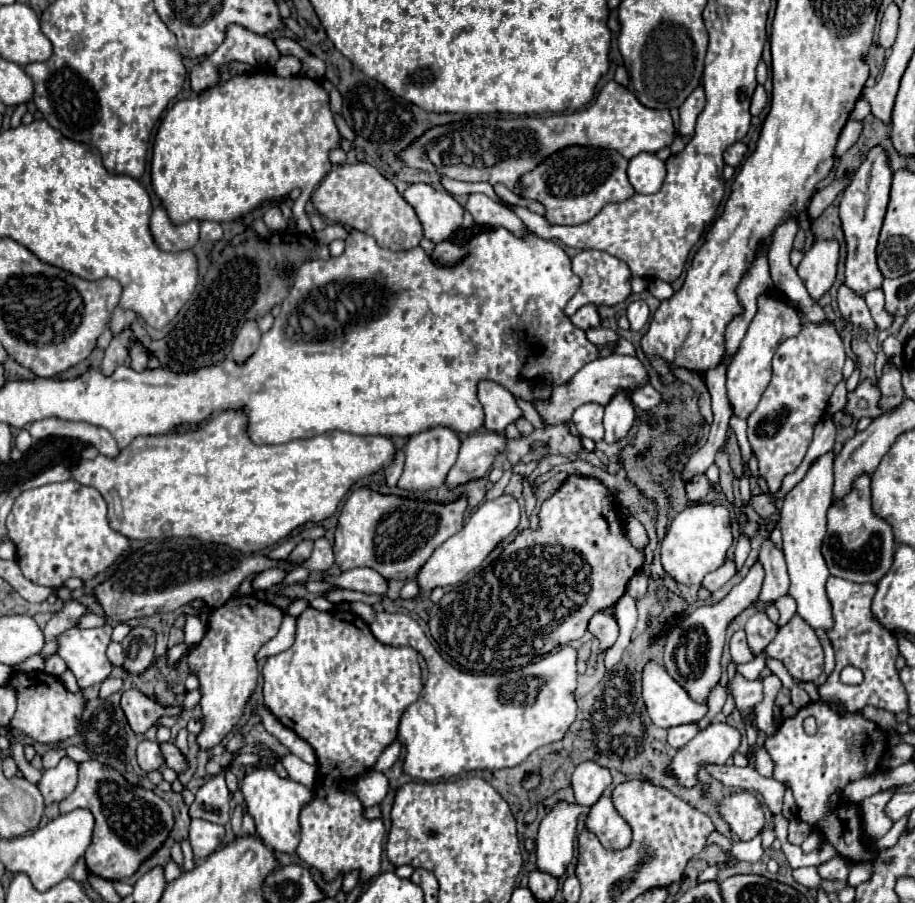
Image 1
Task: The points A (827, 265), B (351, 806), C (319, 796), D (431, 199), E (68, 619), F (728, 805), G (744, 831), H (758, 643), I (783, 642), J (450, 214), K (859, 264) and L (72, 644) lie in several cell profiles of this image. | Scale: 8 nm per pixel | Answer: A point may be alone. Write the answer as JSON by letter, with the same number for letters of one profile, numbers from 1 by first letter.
{"A":1,"B":2,"C":2,"D":3,"E":4,"F":5,"G":5,"H":6,"I":7,"J":3,"K":8,"L":9}

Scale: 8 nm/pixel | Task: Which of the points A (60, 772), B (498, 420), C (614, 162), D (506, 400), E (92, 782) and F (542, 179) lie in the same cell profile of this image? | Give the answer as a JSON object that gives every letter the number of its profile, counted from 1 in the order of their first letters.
{"A":1,"B":2,"C":3,"D":2,"E":4,"F":3}

